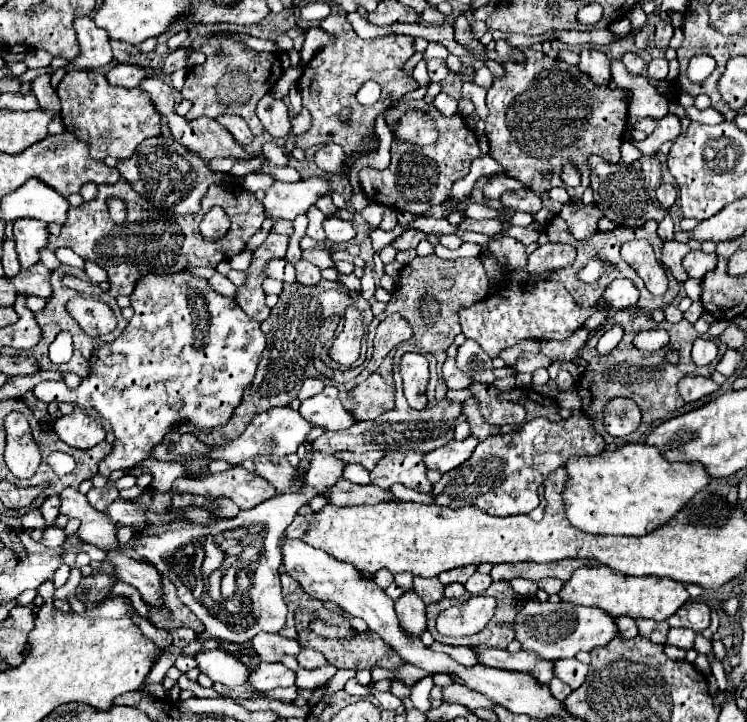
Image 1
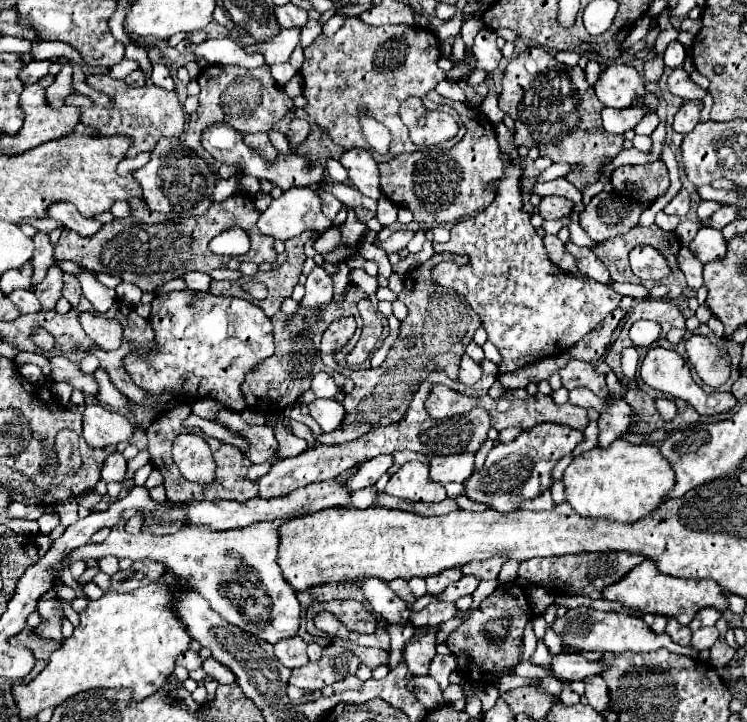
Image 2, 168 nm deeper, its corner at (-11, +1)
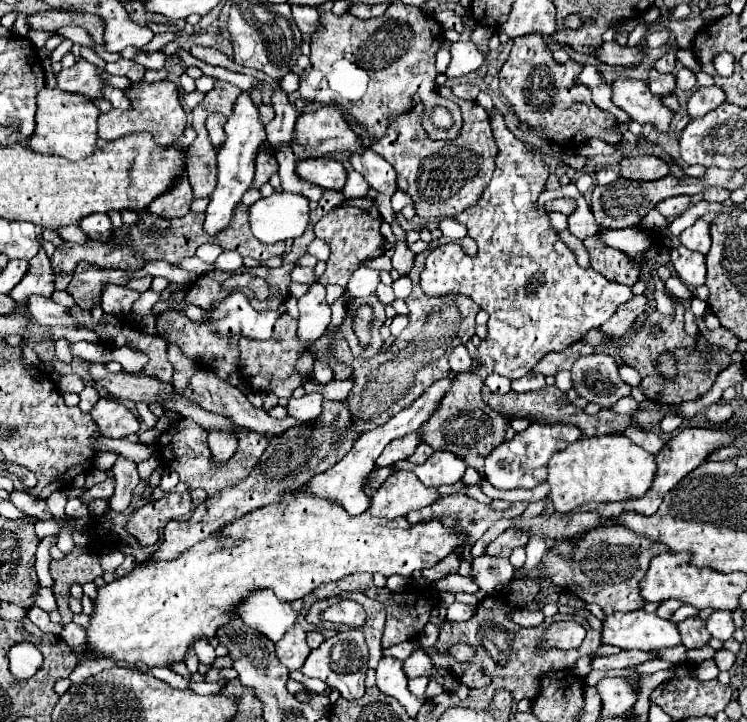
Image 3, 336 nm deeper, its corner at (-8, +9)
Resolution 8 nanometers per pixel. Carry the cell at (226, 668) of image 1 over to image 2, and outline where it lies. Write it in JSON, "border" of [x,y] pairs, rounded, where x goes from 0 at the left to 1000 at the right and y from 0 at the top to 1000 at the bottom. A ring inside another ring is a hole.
{"border":[[[277,910],[277,913],[272,916],[272,927],[274,927],[274,932],[277,932],[280,938],[290,940],[293,946],[315,946],[312,929],[309,929],[304,921],[299,921],[299,918],[293,918],[290,913],[285,913],[285,910]]]}

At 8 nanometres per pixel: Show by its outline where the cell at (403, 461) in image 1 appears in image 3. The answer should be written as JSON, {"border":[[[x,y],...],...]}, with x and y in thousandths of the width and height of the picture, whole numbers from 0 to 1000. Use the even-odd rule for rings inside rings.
{"border":[[[530,652],[498,686],[493,708],[501,716],[525,722],[530,716],[544,716],[549,708],[578,699],[586,686],[586,677],[573,677],[570,672],[565,672],[552,652]]]}

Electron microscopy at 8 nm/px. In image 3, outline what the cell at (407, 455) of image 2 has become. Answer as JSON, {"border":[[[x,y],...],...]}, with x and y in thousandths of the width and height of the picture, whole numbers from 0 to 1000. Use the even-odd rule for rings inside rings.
{"border":[[[562,614],[562,622],[557,622],[557,627],[552,630],[552,633],[546,633],[546,639],[552,639],[552,641],[557,641],[557,644],[562,644],[562,641],[568,641],[576,630],[581,627],[581,622],[576,619],[576,616],[570,616],[570,614]]]}

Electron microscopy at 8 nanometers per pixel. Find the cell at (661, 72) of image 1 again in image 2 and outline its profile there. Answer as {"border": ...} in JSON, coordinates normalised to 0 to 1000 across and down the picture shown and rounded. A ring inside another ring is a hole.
{"border":[[[914,93],[909,96],[901,96],[898,104],[893,107],[893,115],[896,115],[896,126],[906,134],[917,134],[917,137],[941,137],[946,132],[946,126],[936,123],[925,109],[922,104],[917,101]]]}

